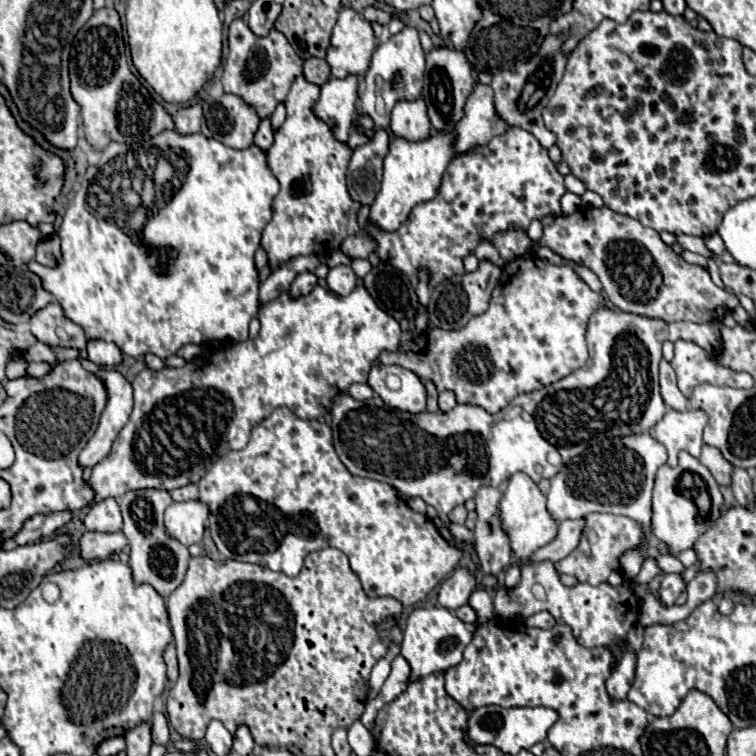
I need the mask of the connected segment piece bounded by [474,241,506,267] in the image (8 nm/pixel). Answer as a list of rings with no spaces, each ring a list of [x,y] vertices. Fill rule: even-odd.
[[[482,241],[482,243],[474,249],[474,255],[476,255],[478,259],[496,261],[496,265],[500,265],[500,267],[504,267],[504,265],[506,265],[506,261],[500,257],[500,253],[496,251],[496,247],[494,247],[490,241]]]

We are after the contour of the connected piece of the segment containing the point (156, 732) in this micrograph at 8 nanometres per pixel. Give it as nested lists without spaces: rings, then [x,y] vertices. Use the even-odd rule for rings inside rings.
[[[154,713],[152,717],[152,741],[160,743],[160,745],[168,745],[170,743],[170,733],[168,733],[168,721],[162,713]]]

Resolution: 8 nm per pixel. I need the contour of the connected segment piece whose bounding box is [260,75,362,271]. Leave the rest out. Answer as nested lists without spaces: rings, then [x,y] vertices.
[[[302,75],[294,79],[294,83],[290,87],[290,93],[284,101],[286,121],[276,131],[272,147],[266,151],[266,163],[272,171],[272,175],[280,183],[280,193],[274,199],[274,217],[266,225],[266,229],[262,233],[262,241],[260,241],[260,247],[266,251],[268,265],[270,265],[272,271],[278,269],[280,265],[284,265],[286,261],[298,257],[298,255],[328,257],[336,249],[340,249],[340,245],[346,237],[356,235],[360,231],[360,227],[356,223],[356,213],[362,205],[356,205],[356,201],[352,201],[348,197],[348,189],[346,189],[346,169],[348,169],[352,149],[346,143],[336,141],[332,137],[330,127],[314,117],[312,101],[316,101],[318,95],[320,95],[318,85],[312,85],[312,83],[304,81]]]

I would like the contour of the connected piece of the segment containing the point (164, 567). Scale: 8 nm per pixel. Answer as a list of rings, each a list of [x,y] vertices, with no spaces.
[[[146,489],[146,491],[136,491],[136,493],[126,493],[120,497],[120,511],[124,519],[122,533],[128,539],[130,545],[130,559],[128,565],[132,569],[132,581],[134,585],[148,583],[152,585],[158,595],[164,599],[184,581],[190,553],[188,547],[180,545],[178,541],[172,541],[164,533],[164,511],[172,503],[172,497],[168,491],[156,491],[156,489]]]

